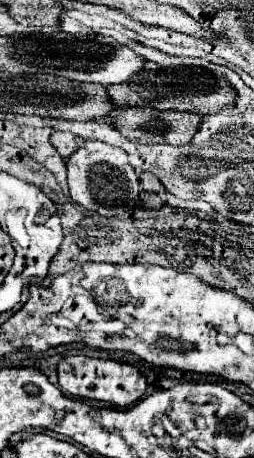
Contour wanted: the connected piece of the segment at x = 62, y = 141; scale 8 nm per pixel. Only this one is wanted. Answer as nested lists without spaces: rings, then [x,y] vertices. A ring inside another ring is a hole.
[[[53,132],[51,134],[51,144],[57,148],[57,152],[63,158],[67,158],[67,156],[71,156],[71,152],[75,152],[77,138],[71,132]]]

